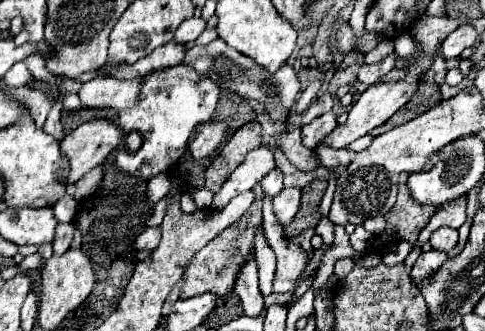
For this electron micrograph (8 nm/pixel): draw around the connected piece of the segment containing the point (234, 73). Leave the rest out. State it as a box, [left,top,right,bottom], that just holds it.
[182,39,300,125]

